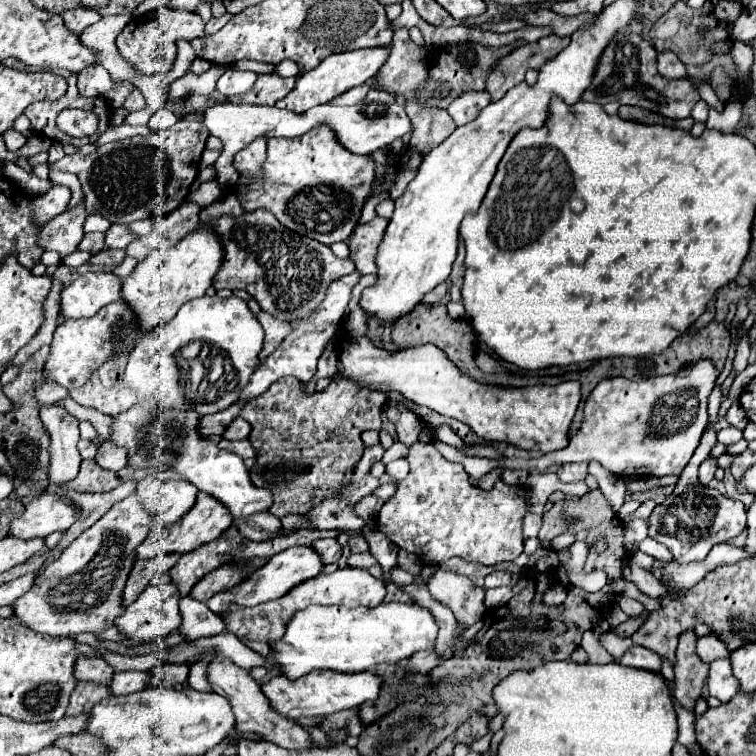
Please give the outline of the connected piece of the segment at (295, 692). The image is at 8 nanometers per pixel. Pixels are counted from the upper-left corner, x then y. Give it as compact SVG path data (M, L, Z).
M314 670L296 681L278 675L262 685L262 693L268 697L272 709L276 709L280 715L290 719L300 719L300 717L314 717L314 715L326 717L342 709L356 709L362 703L376 699L380 687L382 687L382 677L372 671L342 675L333 670Z

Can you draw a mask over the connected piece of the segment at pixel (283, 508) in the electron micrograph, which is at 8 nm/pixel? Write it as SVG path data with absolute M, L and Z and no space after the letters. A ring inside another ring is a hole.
M282 377L270 385L270 389L258 399L246 403L240 411L240 417L246 419L252 427L248 441L256 449L256 463L250 467L250 481L256 487L266 487L274 495L274 503L268 513L276 517L284 517L288 513L304 513L318 505L326 497L340 495L354 473L358 459L364 453L364 443L360 435L368 429L380 429L382 407L386 403L386 395L370 389L358 387L354 381L338 379L332 381L326 391L306 395L302 391L302 383L294 377Z

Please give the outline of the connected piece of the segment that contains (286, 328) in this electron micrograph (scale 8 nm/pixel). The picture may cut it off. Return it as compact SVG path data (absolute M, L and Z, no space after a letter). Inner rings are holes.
M260 311L260 313L256 315L256 319L260 321L260 325L262 325L264 331L266 331L264 347L262 347L262 351L260 351L260 359L266 359L266 357L282 343L282 339L290 333L290 325L288 325L286 321L278 321L278 319L266 315L264 311Z

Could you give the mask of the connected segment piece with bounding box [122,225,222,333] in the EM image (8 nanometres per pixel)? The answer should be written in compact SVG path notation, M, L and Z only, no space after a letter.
M202 225L188 237L184 237L176 247L166 251L152 251L144 261L140 261L130 277L122 281L122 301L130 307L136 319L136 327L142 333L152 331L158 323L170 321L182 303L202 297L212 285L212 277L222 263L222 243L218 235Z

